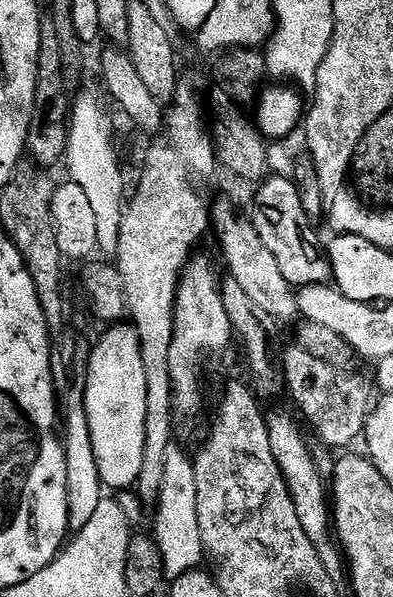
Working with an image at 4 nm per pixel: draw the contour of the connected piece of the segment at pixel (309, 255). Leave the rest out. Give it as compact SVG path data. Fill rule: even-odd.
M268 176L258 186L255 193L255 217L253 224L257 235L261 235L261 243L269 247L269 251L281 266L281 275L293 287L304 285L325 285L332 280L331 259L327 250L314 233L313 222L305 215L305 207L301 207L301 195L294 180L290 176Z

